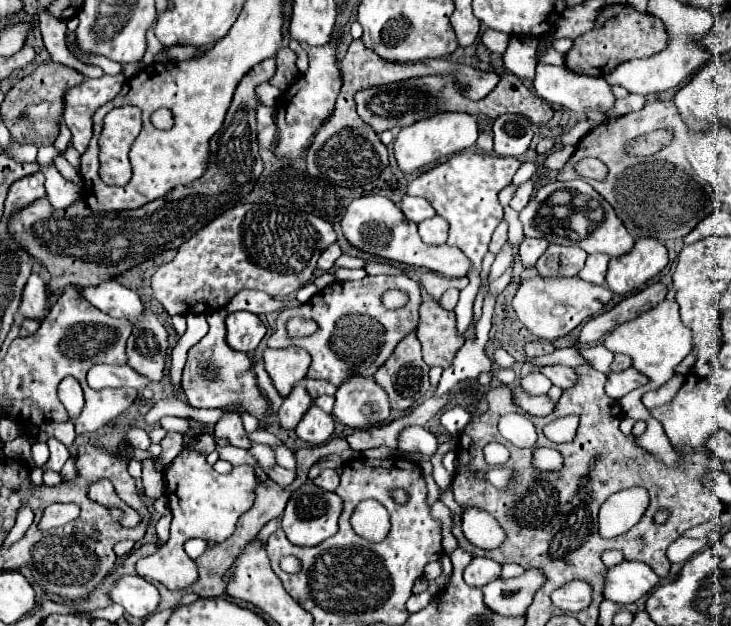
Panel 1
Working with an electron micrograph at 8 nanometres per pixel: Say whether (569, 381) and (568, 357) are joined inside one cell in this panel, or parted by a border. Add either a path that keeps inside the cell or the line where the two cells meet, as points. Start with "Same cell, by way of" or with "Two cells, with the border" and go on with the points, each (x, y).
Two cells, with the border (542, 366), (559, 364), (575, 368)

